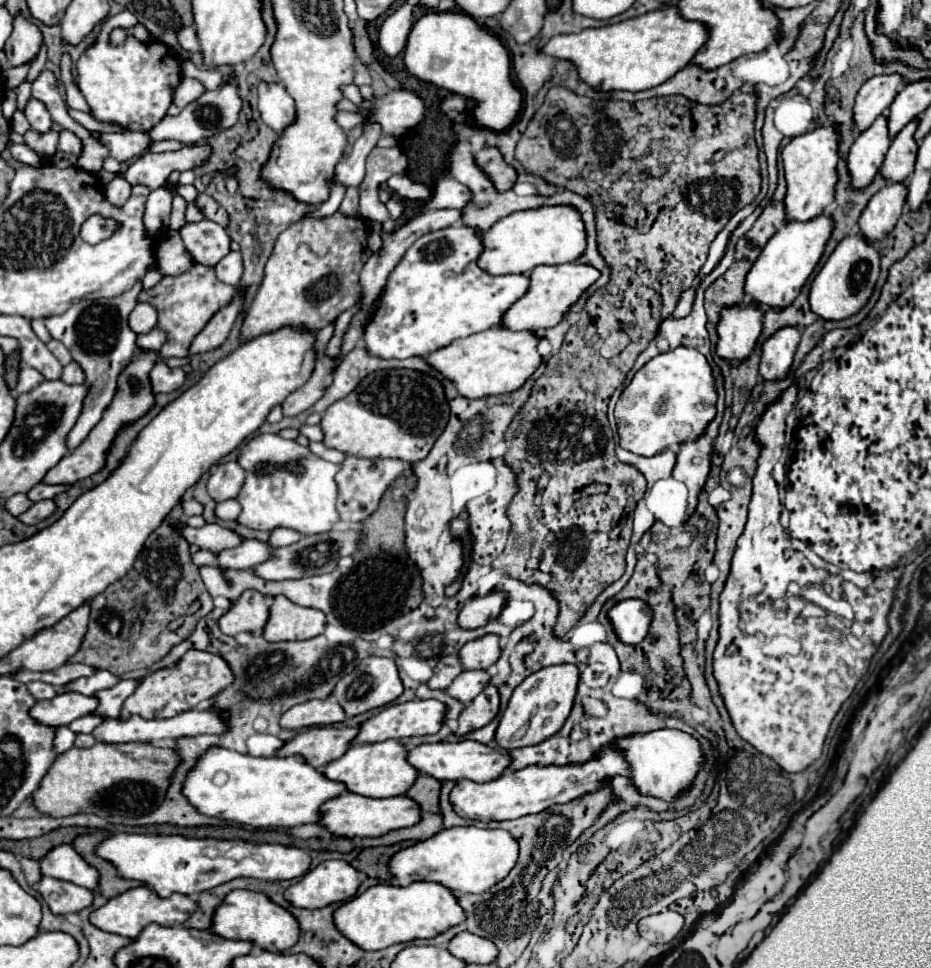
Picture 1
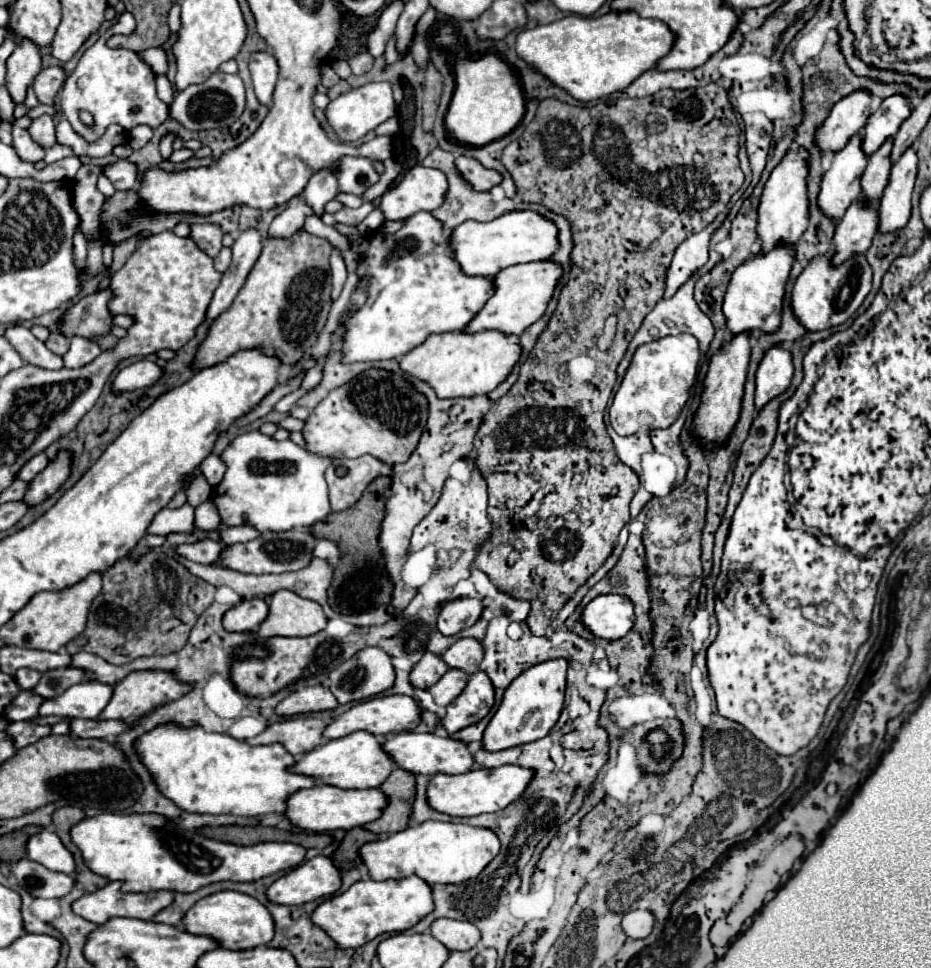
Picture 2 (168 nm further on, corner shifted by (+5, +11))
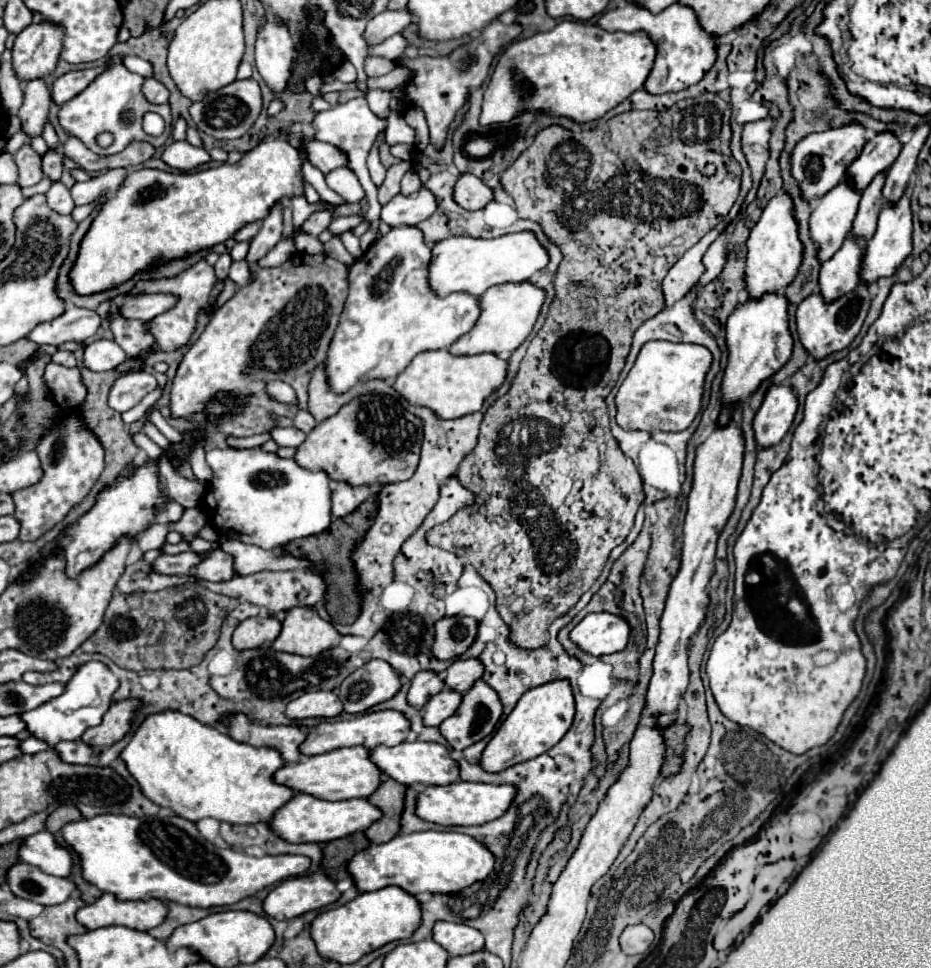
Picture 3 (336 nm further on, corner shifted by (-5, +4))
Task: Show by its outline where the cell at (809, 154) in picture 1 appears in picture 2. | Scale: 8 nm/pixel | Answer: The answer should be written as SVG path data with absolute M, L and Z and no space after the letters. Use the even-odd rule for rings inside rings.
M794 147L788 151L784 161L772 171L768 177L760 205L758 205L758 221L756 221L756 235L760 241L760 253L768 253L780 243L784 245L796 245L796 241L802 237L804 229L808 227L808 197L806 197L806 165L808 153L800 147Z

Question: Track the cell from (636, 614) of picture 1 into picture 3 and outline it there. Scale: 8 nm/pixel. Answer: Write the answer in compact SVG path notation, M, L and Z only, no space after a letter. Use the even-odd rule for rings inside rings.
M610 612L588 614L572 632L570 640L592 656L614 654L626 648L630 640L630 622Z

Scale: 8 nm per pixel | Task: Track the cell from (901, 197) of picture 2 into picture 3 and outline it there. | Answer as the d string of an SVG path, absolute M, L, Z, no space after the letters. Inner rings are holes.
M908 188L902 194L902 200L898 200L898 204L886 204L880 210L880 218L878 218L878 228L876 234L872 236L872 240L866 244L866 252L864 252L864 260L862 260L862 272L860 278L866 284L876 282L880 276L892 276L896 272L896 268L902 264L902 260L906 256L910 256L912 252L912 210L910 210L910 196L908 196Z

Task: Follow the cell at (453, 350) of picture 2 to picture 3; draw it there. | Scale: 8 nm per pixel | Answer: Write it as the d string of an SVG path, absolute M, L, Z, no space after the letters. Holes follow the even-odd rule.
M428 350L418 354L396 378L394 388L410 402L432 408L440 418L460 418L478 412L484 400L504 384L510 362L490 352L474 356L454 356L448 350Z

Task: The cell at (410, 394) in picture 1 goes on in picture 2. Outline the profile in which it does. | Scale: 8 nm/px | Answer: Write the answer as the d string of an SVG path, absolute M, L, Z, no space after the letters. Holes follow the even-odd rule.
M368 369L334 389L306 419L304 449L328 459L354 459L372 455L382 463L408 461L416 449L428 419L428 401L400 373Z

